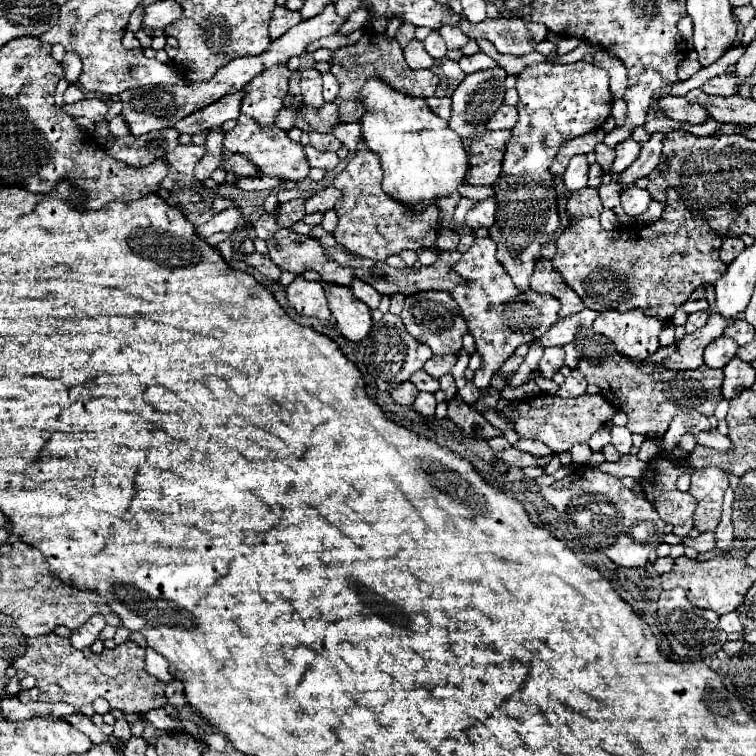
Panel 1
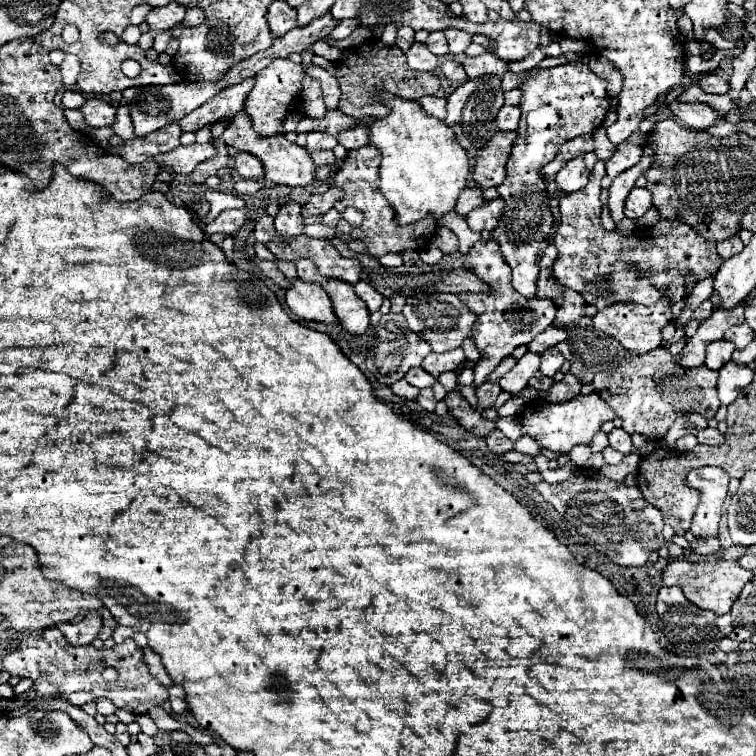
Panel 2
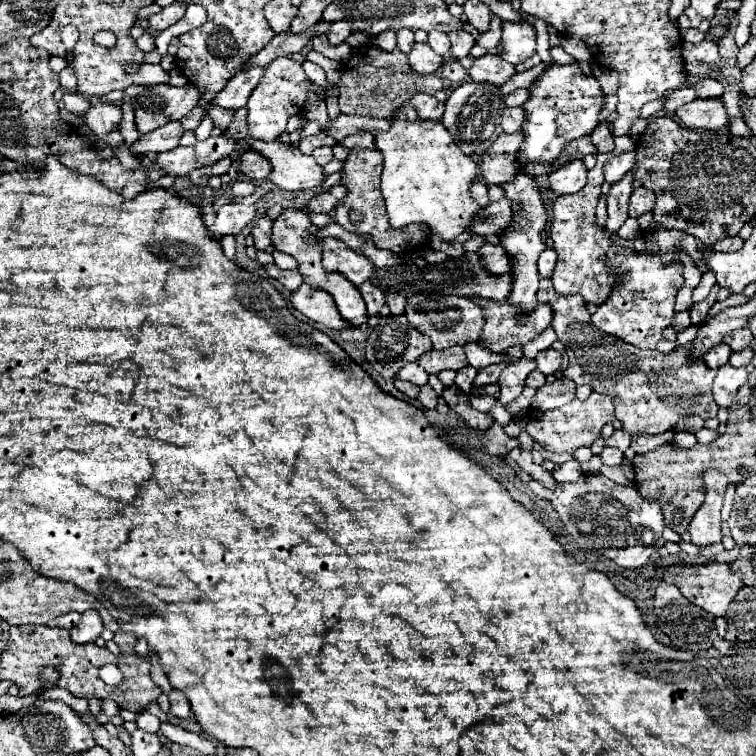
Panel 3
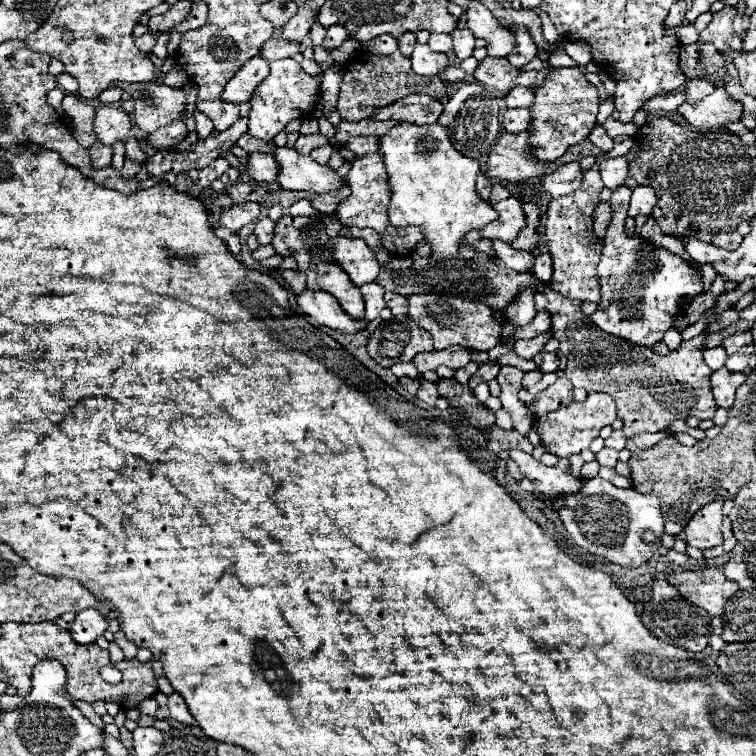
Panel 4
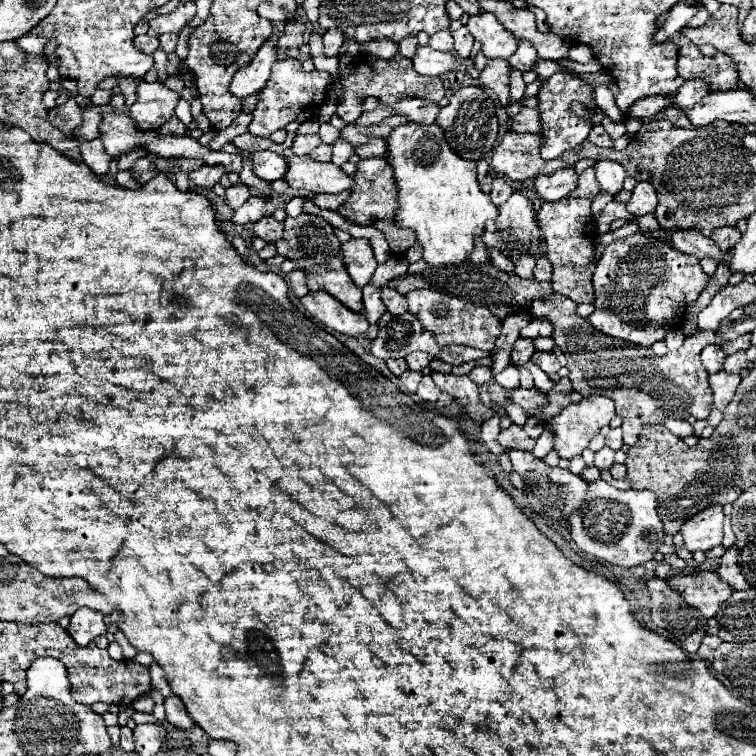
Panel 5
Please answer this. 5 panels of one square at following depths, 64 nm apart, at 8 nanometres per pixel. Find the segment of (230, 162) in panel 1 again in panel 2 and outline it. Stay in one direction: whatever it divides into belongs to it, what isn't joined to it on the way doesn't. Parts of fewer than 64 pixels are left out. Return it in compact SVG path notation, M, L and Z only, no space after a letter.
M238 152L236 154L236 168L234 170L242 178L252 178L252 180L264 178L264 166L260 166L258 158L252 158L252 154Z

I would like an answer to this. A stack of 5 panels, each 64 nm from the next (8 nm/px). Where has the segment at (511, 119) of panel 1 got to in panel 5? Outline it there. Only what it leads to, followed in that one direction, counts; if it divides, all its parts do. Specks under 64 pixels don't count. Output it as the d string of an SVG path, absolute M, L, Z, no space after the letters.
M522 108L520 114L514 116L512 130L518 132L518 134L524 134L524 132L540 134L540 132L542 132L542 118L540 118L540 112L538 112L538 110L530 110L530 108Z

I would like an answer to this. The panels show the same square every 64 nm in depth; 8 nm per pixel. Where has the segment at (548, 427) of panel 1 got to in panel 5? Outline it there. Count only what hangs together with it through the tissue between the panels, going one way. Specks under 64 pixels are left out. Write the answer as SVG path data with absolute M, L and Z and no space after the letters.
M596 394L578 404L566 406L550 420L554 430L554 450L566 460L580 456L598 430L614 418L614 414L614 402Z

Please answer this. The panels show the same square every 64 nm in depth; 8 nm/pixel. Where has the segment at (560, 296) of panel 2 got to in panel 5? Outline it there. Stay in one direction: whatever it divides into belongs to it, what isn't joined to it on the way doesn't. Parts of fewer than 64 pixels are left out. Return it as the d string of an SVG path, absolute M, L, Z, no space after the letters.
M551 294L547 297L537 297L534 299L532 314L536 308L536 316L544 318L544 312L552 312L552 326L554 334L552 338L556 340L556 346L564 352L566 356L566 366L570 368L570 382L576 392L582 396L592 396L592 394L604 394L606 398L612 398L616 404L616 414L622 418L622 430L624 430L624 442L626 444L636 444L640 436L640 426L644 422L652 424L662 424L666 418L680 418L686 420L688 416L694 418L708 418L712 410L712 390L708 386L708 374L700 362L700 352L704 346L714 342L716 332L714 330L700 330L696 336L690 336L684 340L682 348L668 352L664 356L652 356L648 348L642 346L622 346L620 340L610 338L606 334L600 334L600 330L594 330L594 326L576 314L576 304L570 298L564 298L562 294Z

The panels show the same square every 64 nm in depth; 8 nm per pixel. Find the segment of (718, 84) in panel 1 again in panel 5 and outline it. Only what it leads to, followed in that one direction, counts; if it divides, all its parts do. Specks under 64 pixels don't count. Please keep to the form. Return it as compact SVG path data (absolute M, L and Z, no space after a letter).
M686 80L682 88L672 96L672 102L678 110L690 110L708 94L708 86L702 80Z

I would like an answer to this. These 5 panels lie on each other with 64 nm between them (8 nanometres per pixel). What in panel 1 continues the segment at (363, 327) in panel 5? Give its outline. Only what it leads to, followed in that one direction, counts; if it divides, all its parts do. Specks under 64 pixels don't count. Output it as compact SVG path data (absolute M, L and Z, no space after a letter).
M296 276L296 280L286 288L286 296L288 296L288 304L300 316L318 318L324 322L328 322L332 316L320 282L308 282L302 276Z

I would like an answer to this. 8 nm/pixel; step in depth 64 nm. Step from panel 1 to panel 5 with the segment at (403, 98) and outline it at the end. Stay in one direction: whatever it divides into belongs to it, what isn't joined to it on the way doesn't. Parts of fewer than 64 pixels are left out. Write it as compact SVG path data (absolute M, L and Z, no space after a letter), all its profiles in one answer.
M404 124L392 130L388 136L388 162L394 168L394 180L398 186L398 212L396 224L402 228L410 228L416 232L416 242L422 246L422 260L428 266L452 266L466 262L470 252L474 250L474 240L484 236L484 224L498 214L498 206L492 204L490 196L480 190L476 178L476 162L458 158L448 142L444 140L444 132L440 126L424 126L424 124Z

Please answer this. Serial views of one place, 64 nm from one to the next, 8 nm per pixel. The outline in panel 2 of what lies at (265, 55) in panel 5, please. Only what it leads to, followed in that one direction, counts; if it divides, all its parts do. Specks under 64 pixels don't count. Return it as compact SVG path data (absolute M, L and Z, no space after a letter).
M256 76L244 78L244 82L236 86L228 86L228 90L222 90L220 94L216 94L216 98L210 98L208 102L204 102L204 106L184 116L180 120L180 128L184 132L196 132L198 128L206 124L214 124L220 118L232 118L236 112L244 108L244 98L250 94L254 82L256 82Z

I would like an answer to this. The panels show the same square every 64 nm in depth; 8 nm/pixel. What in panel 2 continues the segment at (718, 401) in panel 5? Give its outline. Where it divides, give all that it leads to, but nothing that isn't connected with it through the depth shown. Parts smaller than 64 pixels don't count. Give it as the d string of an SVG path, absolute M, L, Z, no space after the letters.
M732 360L718 370L718 384L716 384L716 390L718 390L718 398L724 406L728 406L738 394L740 390L752 382L752 368L748 366L740 366L740 364L734 364Z

